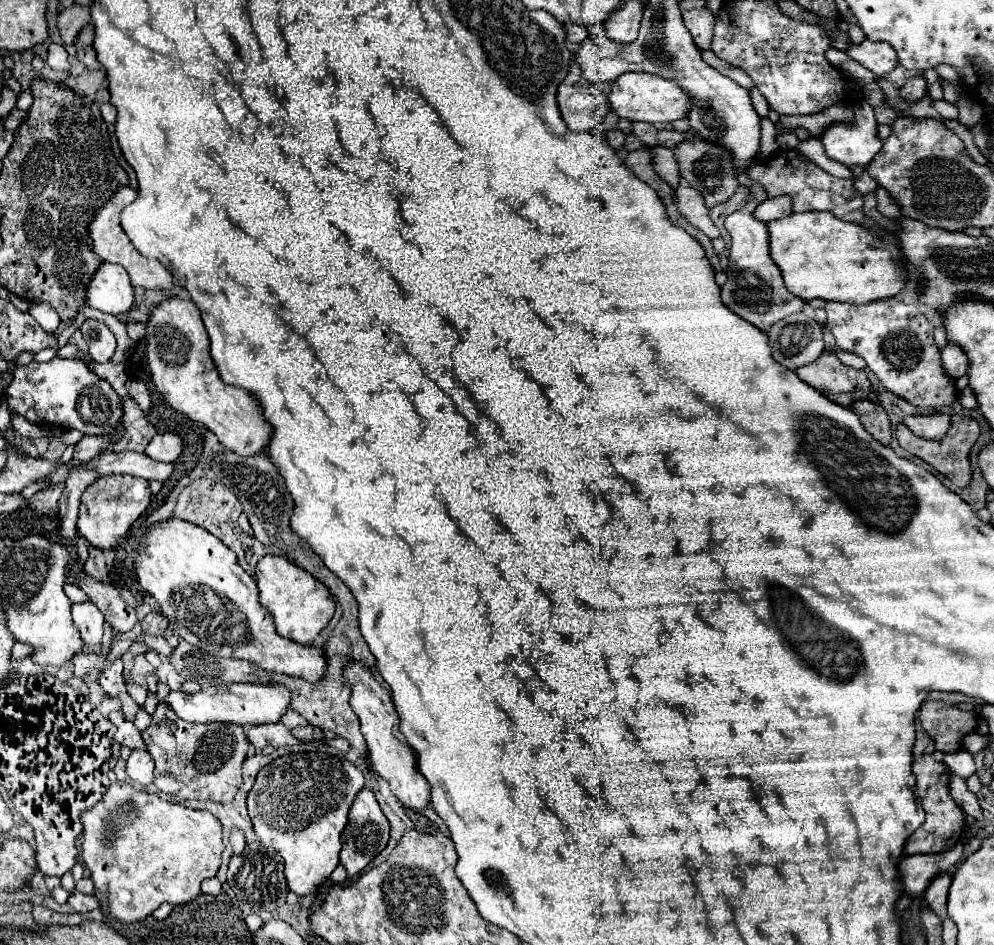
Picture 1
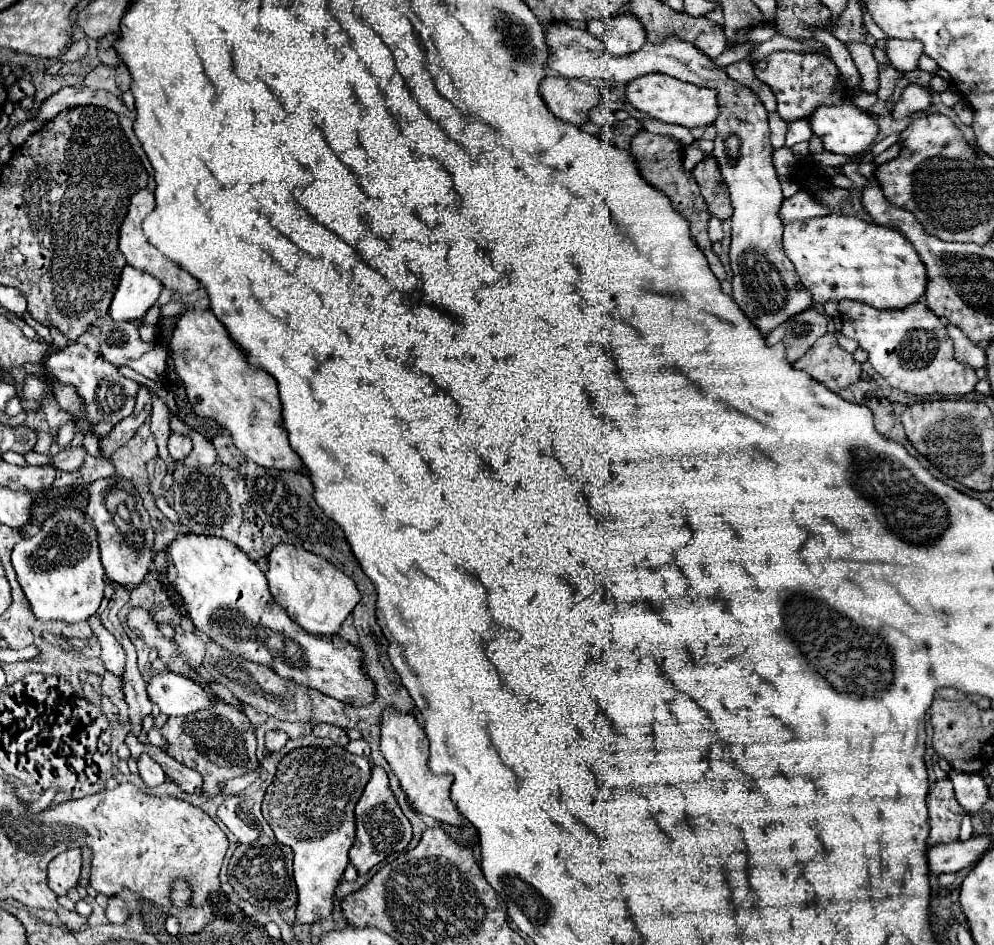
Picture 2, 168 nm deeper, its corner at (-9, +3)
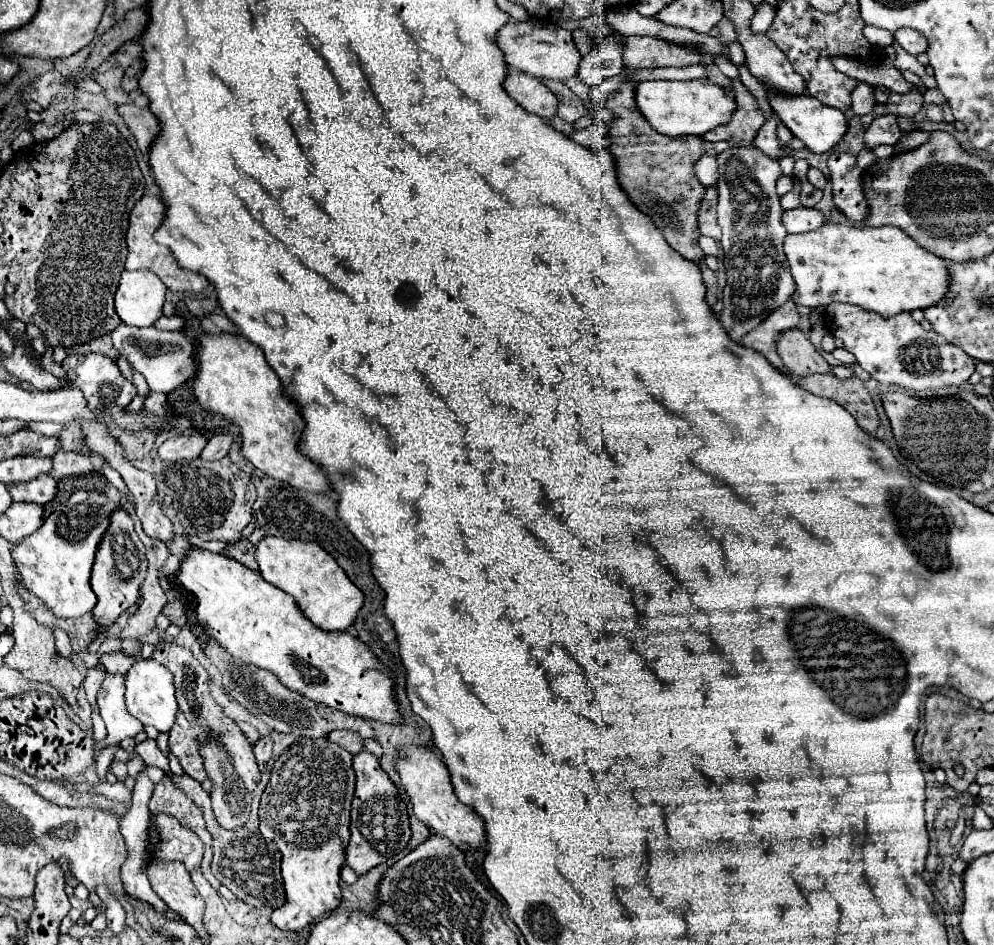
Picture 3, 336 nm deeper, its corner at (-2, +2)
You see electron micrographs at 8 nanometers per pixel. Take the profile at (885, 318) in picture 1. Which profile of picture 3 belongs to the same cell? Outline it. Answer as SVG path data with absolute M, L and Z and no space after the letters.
M832 303L826 307L826 325L832 335L842 341L844 349L854 353L856 363L868 371L878 383L900 385L908 391L960 387L974 373L974 359L960 347L948 343L934 331L926 331L910 313L896 317L880 317L856 305Z

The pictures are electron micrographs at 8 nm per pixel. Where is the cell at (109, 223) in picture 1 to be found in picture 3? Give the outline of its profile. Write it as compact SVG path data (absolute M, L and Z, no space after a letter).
M144 195L144 197L134 205L134 209L132 209L132 213L130 213L130 221L128 221L128 233L126 233L126 245L128 245L126 269L128 269L128 271L148 269L148 271L156 273L156 275L162 279L162 283L164 283L170 291L192 291L192 293L202 291L202 289L208 285L206 277L178 267L178 263L174 261L174 257L172 257L172 253L168 251L168 247L158 245L156 241L152 241L152 233L158 229L162 217L164 217L164 205L162 205L162 201L160 201L158 197Z

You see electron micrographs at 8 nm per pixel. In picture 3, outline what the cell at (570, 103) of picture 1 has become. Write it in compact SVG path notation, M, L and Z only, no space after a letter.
M512 71L504 87L510 93L510 97L514 97L528 113L540 115L544 119L552 119L558 113L556 95L540 79L532 75Z

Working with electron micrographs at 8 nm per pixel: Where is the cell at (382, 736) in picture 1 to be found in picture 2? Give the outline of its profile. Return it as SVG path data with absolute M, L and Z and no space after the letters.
M389 708L383 714L383 722L381 722L381 752L385 756L385 760L389 762L389 766L393 768L395 776L401 780L403 790L409 796L409 802L415 806L417 812L431 816L443 824L451 824L451 826L463 826L463 814L459 812L459 808L451 802L449 798L449 788L453 784L453 776L451 774L433 774L427 766L429 760L429 740L423 732L423 728L417 724L415 716L403 716L399 712L395 712L393 708Z

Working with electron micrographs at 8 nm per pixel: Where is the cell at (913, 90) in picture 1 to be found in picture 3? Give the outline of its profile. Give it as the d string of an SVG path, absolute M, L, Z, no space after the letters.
M878 115L868 131L866 131L866 147L874 147L874 145L894 145L900 139L900 127L896 123L896 115Z

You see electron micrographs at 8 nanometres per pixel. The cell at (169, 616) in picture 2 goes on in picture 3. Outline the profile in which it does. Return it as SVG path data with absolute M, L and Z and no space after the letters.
M170 601L170 603L166 603L164 605L164 609L162 609L162 613L170 619L170 623L172 625L176 625L176 627L182 627L184 623L186 623L186 615L184 615L184 605L182 605L182 601Z

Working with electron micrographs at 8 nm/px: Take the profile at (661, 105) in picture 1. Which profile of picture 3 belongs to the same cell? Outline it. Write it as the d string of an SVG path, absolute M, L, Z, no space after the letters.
M642 81L634 91L636 105L646 121L662 135L704 135L706 131L726 125L736 109L734 99L716 83L704 81Z

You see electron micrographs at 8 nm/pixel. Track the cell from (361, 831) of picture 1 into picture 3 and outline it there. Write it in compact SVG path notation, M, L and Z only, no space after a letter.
M360 751L354 755L356 771L356 793L352 801L352 823L350 823L350 843L346 847L346 865L354 869L356 875L364 875L372 867L394 857L410 841L410 825L404 803L398 797L398 791L390 777L380 769L378 759Z

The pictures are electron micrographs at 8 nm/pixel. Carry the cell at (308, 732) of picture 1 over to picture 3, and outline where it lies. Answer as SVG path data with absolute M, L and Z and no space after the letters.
M332 731L330 735L328 735L328 739L332 741L332 743L338 743L340 747L344 747L346 751L350 751L352 755L356 755L356 753L360 753L364 747L362 747L362 737L358 735L358 733L354 733L354 731Z

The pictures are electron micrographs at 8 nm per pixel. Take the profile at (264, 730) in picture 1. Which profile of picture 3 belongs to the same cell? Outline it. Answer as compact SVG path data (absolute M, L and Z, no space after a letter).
M262 737L258 739L258 743L254 745L254 755L256 755L256 761L262 765L262 763L268 763L270 757L272 757L272 739L270 737Z

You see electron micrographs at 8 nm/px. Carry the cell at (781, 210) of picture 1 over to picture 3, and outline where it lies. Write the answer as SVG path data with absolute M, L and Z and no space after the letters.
M796 207L796 209L788 209L782 213L782 223L788 233L814 231L824 221L826 219L818 209L808 209L808 207Z

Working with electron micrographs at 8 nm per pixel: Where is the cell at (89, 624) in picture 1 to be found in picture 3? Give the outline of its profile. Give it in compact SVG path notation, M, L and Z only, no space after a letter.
M106 673L106 679L102 681L98 689L96 701L108 731L106 741L96 745L96 751L108 743L120 743L126 737L136 737L144 729L144 725L132 715L128 715L128 709L124 707L124 675L122 673Z

